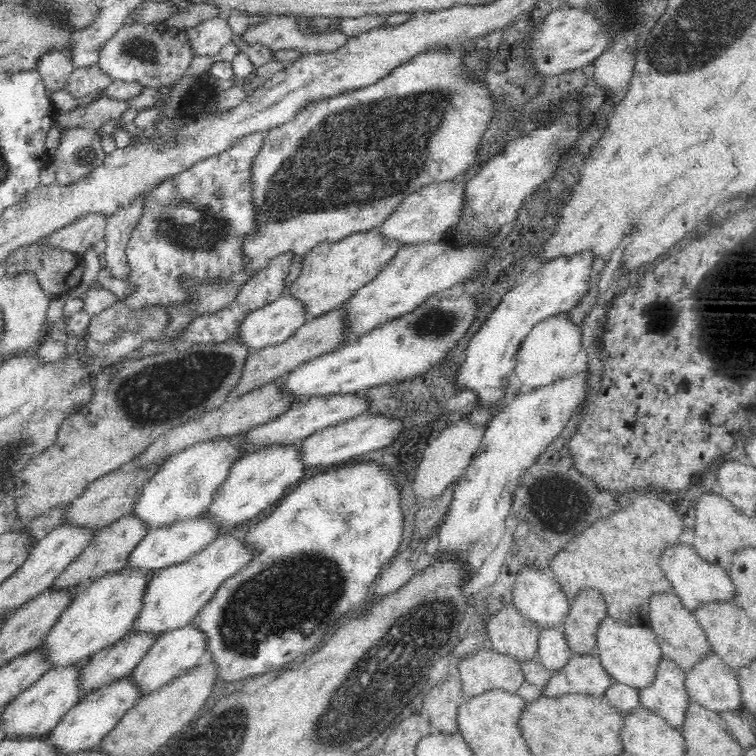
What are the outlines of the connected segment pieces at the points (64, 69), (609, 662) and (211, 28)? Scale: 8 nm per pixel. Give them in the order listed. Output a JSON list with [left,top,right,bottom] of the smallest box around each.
[[36,50,75,94],[594,614,662,689],[184,16,233,57]]

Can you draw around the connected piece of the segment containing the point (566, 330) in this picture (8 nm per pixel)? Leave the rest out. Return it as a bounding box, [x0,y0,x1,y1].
[513,312,581,389]

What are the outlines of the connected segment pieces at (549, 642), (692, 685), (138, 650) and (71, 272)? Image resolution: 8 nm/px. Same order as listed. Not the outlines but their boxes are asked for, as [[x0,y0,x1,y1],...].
[[536,625,569,671],[684,652,742,711],[77,633,156,696],[4,244,86,301]]

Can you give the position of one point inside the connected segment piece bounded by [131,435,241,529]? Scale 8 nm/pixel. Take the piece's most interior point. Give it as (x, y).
(183, 486)

